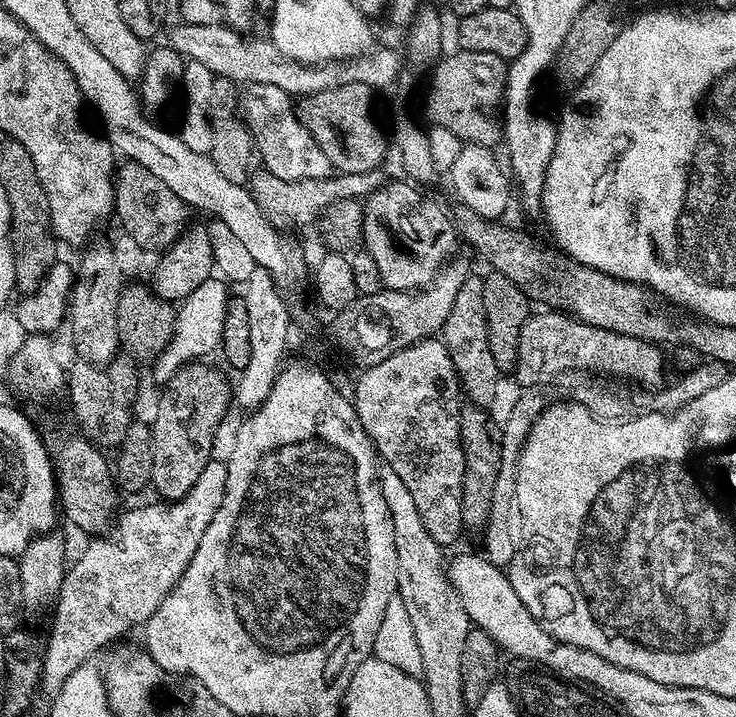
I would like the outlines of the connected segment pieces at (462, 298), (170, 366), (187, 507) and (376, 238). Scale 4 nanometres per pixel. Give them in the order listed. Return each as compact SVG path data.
M469 274L466 278L455 297L450 314L446 317L442 339L456 367L456 376L460 379L467 403L476 404L488 410L496 400L496 391L500 388L502 373L495 365L487 337L485 303L483 302L484 279L485 277L480 274L479 276Z
M211 276L206 282L202 282L194 293L181 301L173 319L173 336L168 341L167 348L156 356L150 366L157 385L165 385L183 365L206 358L208 357L206 355L219 349L230 299L226 287L228 287L227 283L223 279Z
M211 459L181 500L144 504L129 512L121 511L110 531L99 538L89 539L92 541L85 546L84 553L73 564L71 561L64 573L60 595L54 601L56 613L52 616L52 629L43 645L44 670L40 673L39 687L48 698L58 695L66 678L74 674L78 666L89 663L99 648L126 635L131 628L139 629L148 623L168 591L180 581L186 566L190 566L190 558L194 558L194 550L198 550L198 542L202 542L206 526L210 526L214 514L218 514L218 506L222 506L222 498L226 494L227 473L228 466L223 459Z
M385 182L363 201L362 248L374 258L385 289L414 292L432 283L436 272L453 259L458 235L451 215L436 200L423 196L415 183Z

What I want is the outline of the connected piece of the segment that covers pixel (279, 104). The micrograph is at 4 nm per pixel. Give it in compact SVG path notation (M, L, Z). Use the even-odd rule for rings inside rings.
M249 84L243 89L240 107L264 170L288 180L322 179L333 175L334 166L330 158L304 129L293 96L282 90L282 86Z

